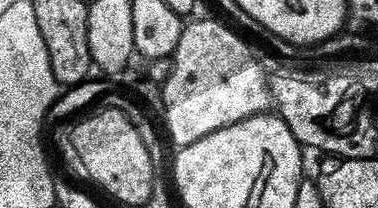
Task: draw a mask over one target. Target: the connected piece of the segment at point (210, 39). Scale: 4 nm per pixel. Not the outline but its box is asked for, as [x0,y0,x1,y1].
[161,19,272,149]

